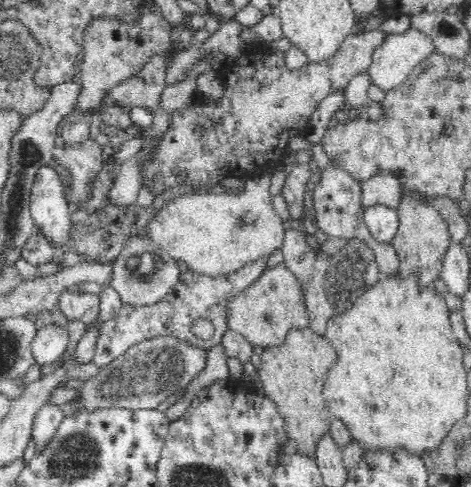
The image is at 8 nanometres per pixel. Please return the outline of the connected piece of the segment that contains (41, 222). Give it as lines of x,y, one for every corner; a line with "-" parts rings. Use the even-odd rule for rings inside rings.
39,164
31,184
30,211
34,223
56,246
69,232
68,207
64,185
53,165

